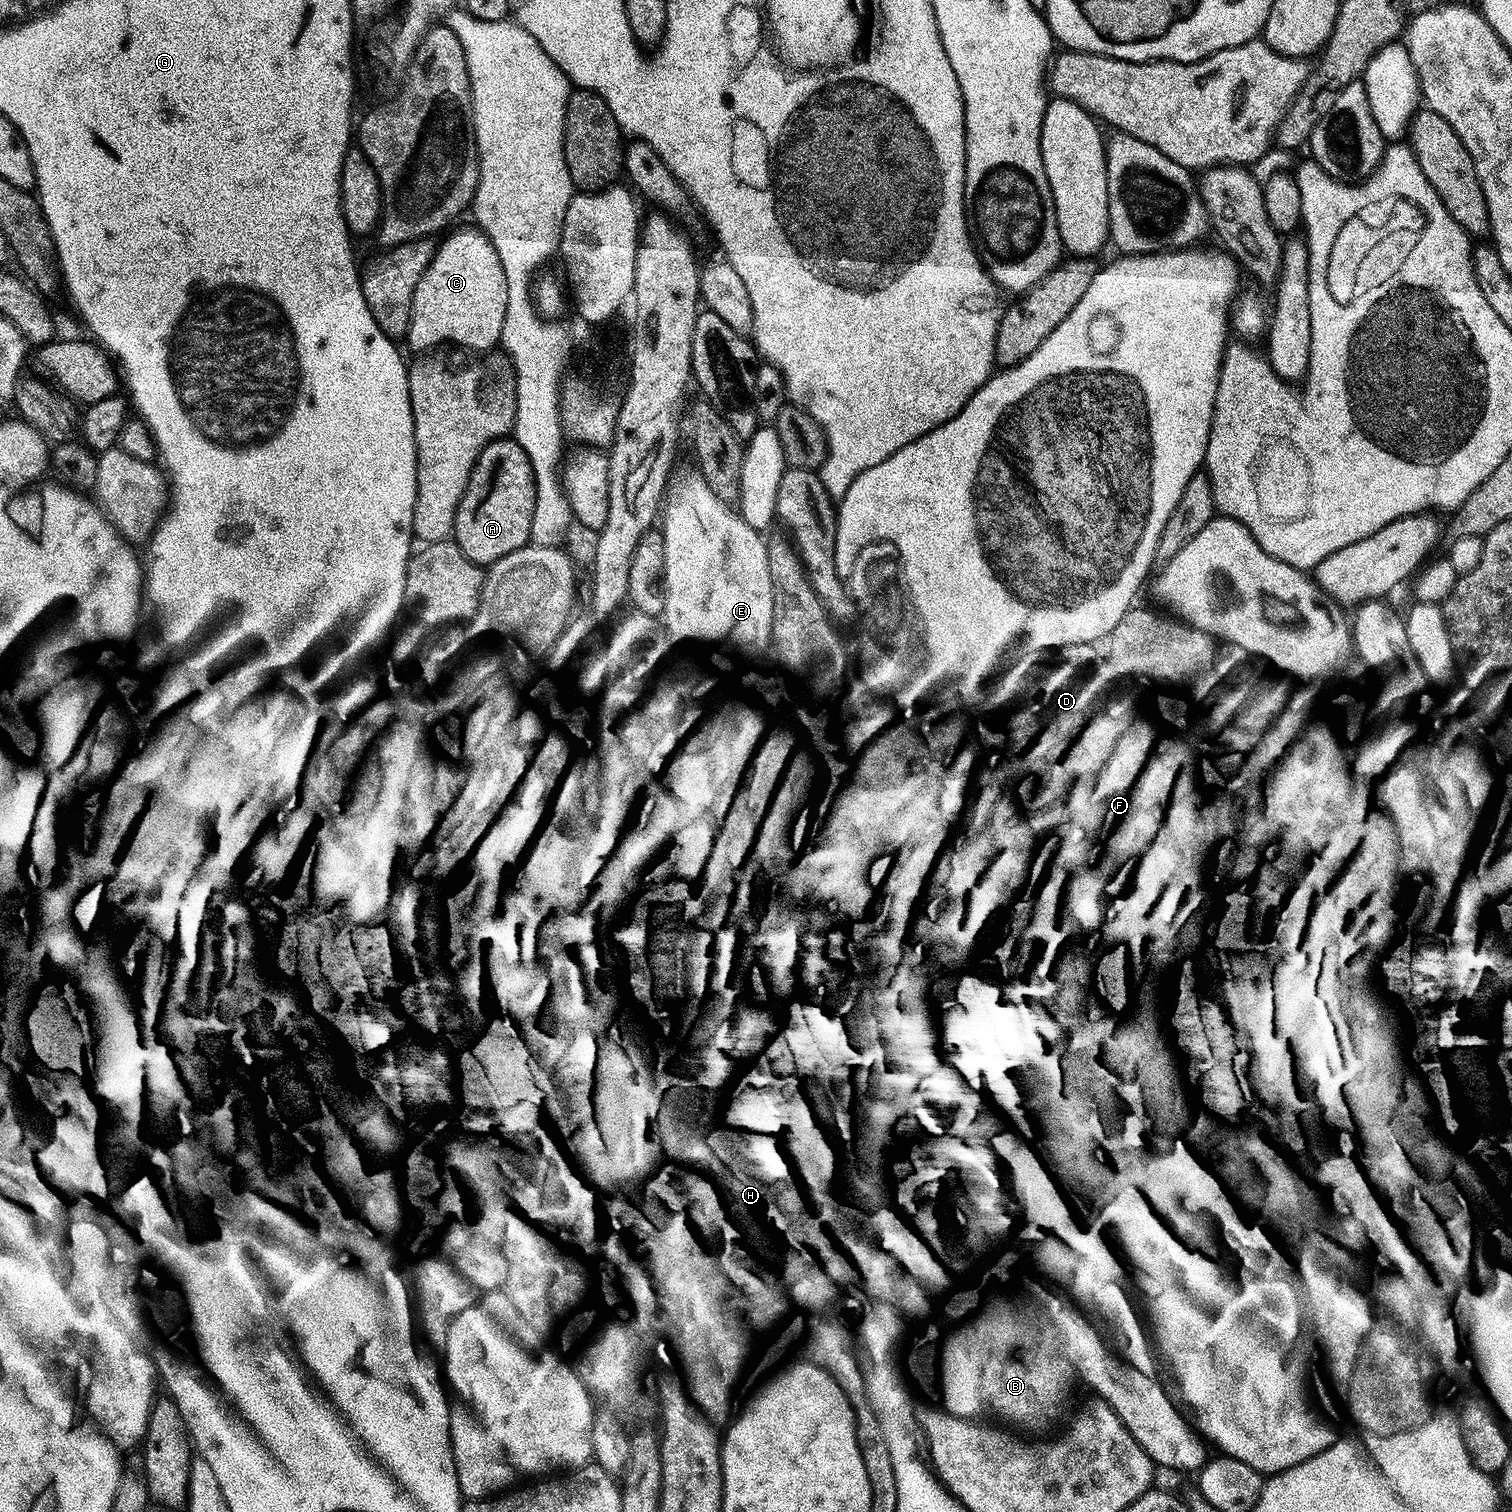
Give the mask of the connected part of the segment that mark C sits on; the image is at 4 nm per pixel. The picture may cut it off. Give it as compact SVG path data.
M453 227L443 237L445 240L435 245L432 261L429 262L428 268L414 290L410 326L406 337L406 344L412 348L432 348L435 344L444 344L449 340L452 344L465 344L466 347L480 352L479 354L484 354L501 343L500 331L504 329L506 322L508 301L506 274L502 270L498 250L494 250L488 235L480 231L479 227L471 227Z

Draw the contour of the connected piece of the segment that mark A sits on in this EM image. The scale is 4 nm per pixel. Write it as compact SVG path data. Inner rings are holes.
M515 438L492 440L480 452L476 465L472 468L470 478L466 482L466 490L456 507L456 516L452 519L452 536L456 545L481 566L492 564L498 558L524 547L532 540L532 523L534 522L534 470L530 466L530 458L526 458L526 450L518 446Z

